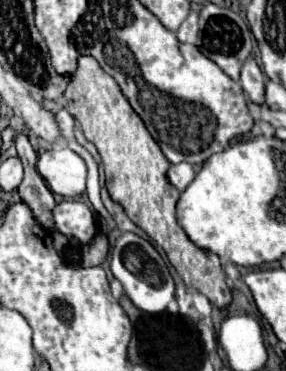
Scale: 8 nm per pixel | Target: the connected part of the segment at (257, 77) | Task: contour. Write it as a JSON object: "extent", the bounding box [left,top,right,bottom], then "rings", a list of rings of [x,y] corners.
{"extent":[240,57,266,105],"rings":[[[250,57],[244,67],[242,67],[242,75],[240,75],[240,85],[246,91],[246,95],[250,97],[252,103],[256,105],[264,105],[264,87],[266,87],[266,75],[262,73],[262,69],[256,65],[256,61]]]}

